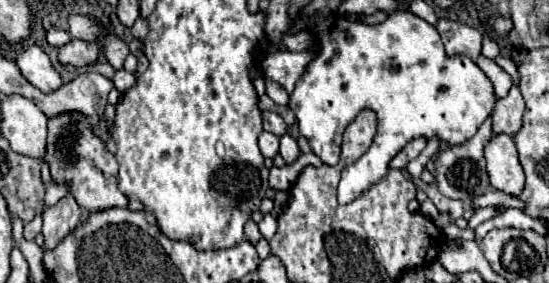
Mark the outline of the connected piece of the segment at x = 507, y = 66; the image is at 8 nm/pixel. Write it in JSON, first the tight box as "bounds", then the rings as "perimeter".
{"bounds":[495,55,519,85],"perimeter":[[[498,55],[495,58],[495,62],[503,68],[510,76],[512,76],[512,80],[515,85],[518,85],[519,82],[519,73],[516,65],[510,58],[504,58],[502,55]]]}

